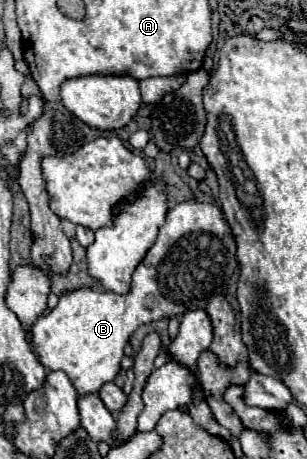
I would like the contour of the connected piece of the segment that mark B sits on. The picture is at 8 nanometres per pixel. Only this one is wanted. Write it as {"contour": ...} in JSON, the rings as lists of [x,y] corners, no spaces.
{"contour":[[[186,199],[178,203],[174,209],[168,211],[164,225],[160,227],[156,243],[150,247],[148,255],[136,267],[132,277],[132,287],[126,295],[116,295],[112,291],[70,291],[62,295],[58,305],[46,315],[40,317],[30,333],[28,343],[32,351],[40,359],[40,363],[50,371],[64,371],[72,385],[76,387],[78,395],[96,393],[104,383],[112,381],[120,371],[120,361],[124,357],[124,345],[128,343],[130,335],[144,323],[180,317],[186,311],[204,309],[208,301],[216,295],[226,293],[228,281],[236,269],[236,241],[234,235],[224,219],[224,213],[218,205],[200,203],[196,199]]]}

